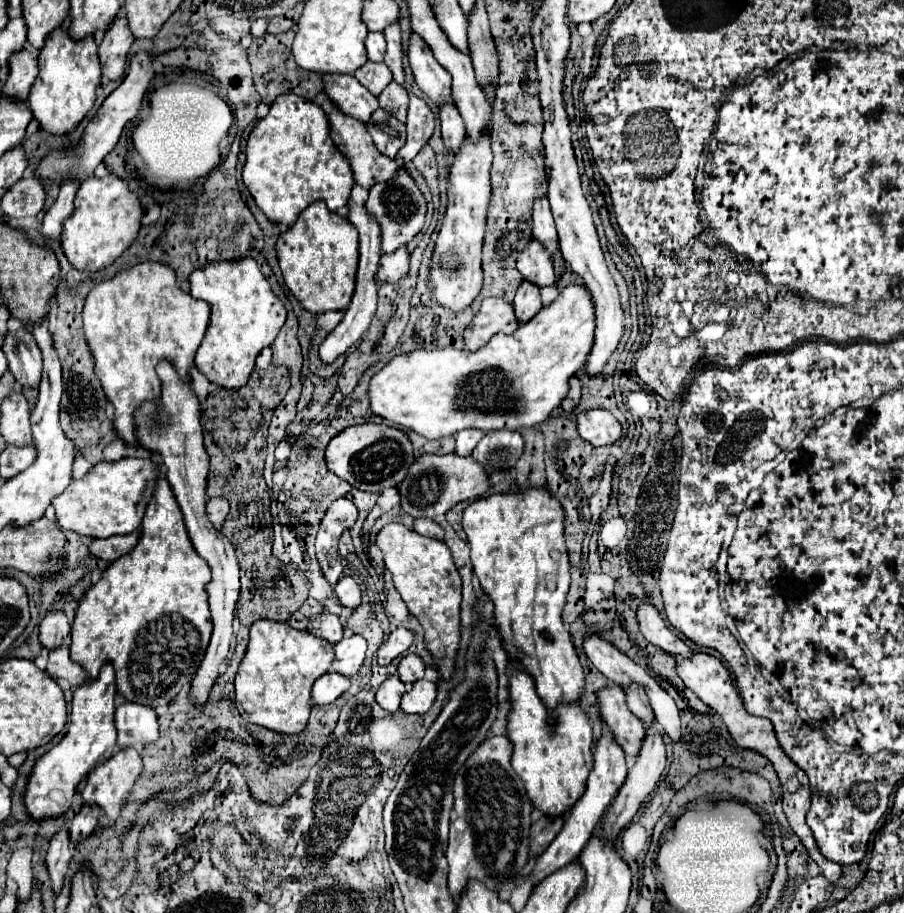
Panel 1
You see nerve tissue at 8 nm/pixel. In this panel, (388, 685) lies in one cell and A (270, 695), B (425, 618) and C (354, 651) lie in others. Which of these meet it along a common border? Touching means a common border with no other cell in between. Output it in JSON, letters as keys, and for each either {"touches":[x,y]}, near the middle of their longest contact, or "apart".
{"A":"apart","B":"apart","C":"apart"}

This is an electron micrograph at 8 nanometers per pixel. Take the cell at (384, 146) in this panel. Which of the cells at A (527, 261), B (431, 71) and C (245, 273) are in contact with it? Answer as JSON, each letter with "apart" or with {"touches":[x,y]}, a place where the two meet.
{"A":"apart","B":"apart","C":"apart"}

